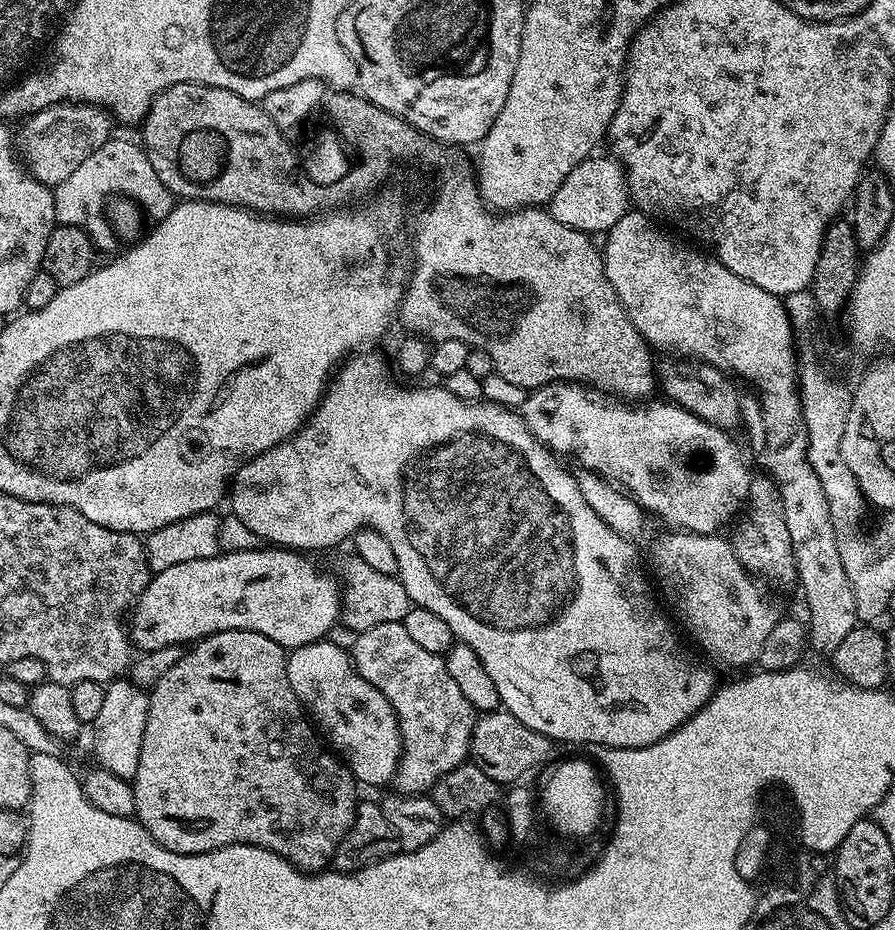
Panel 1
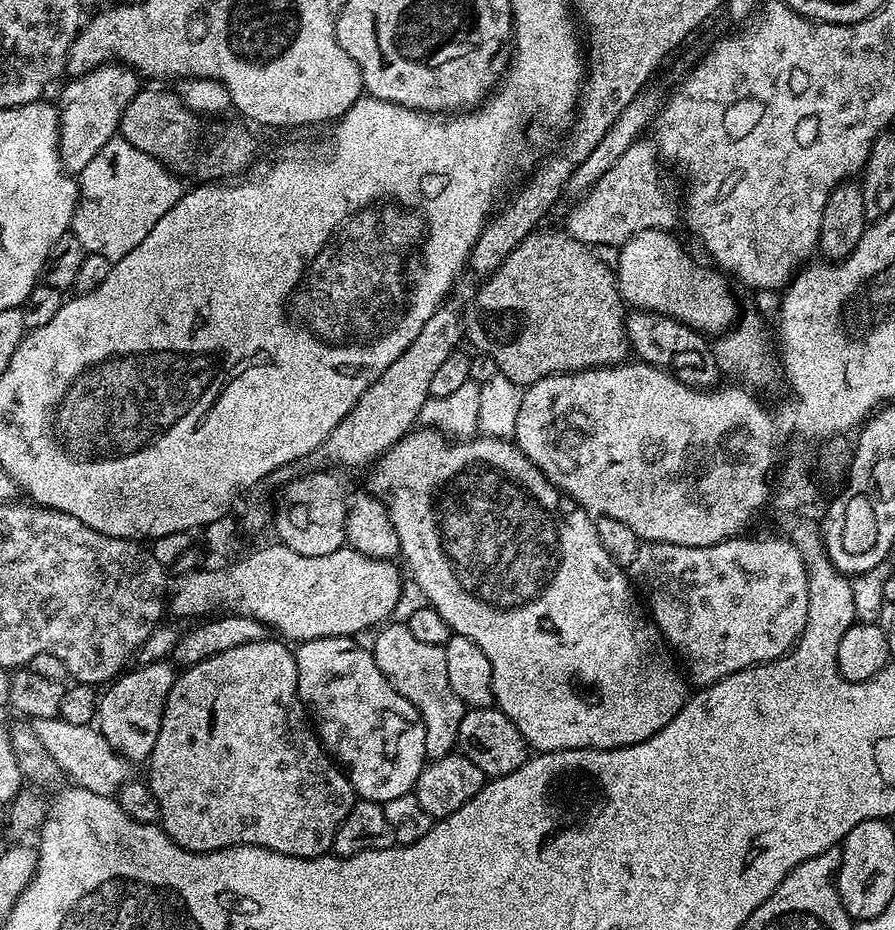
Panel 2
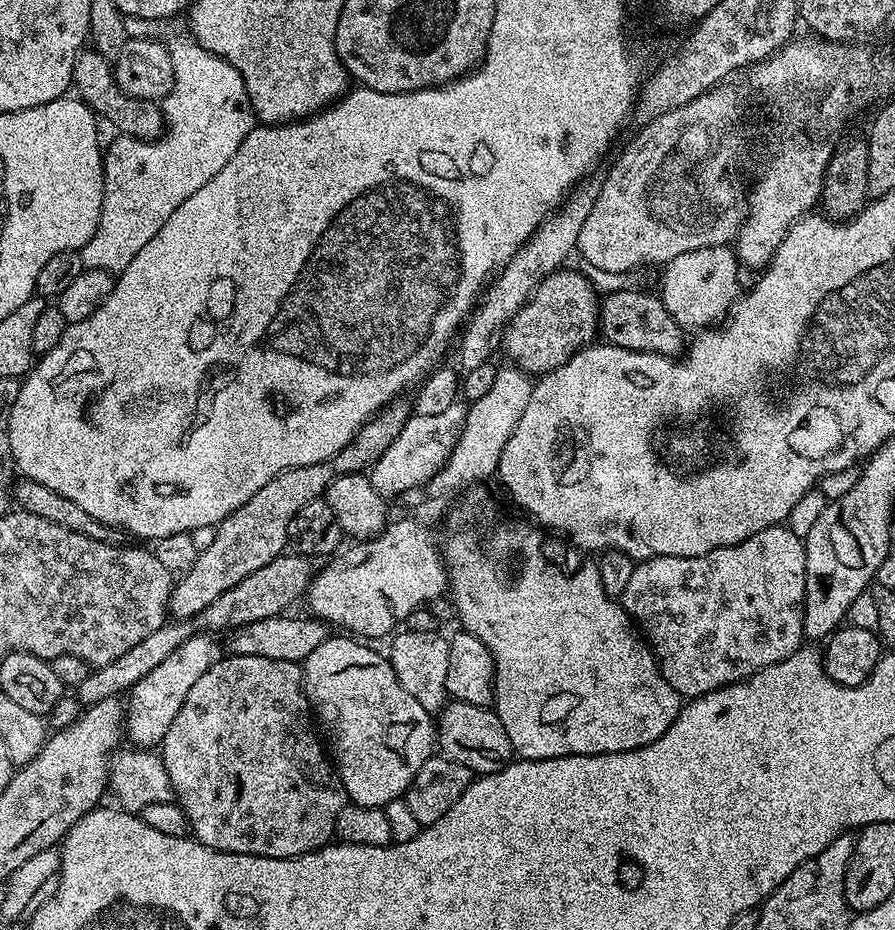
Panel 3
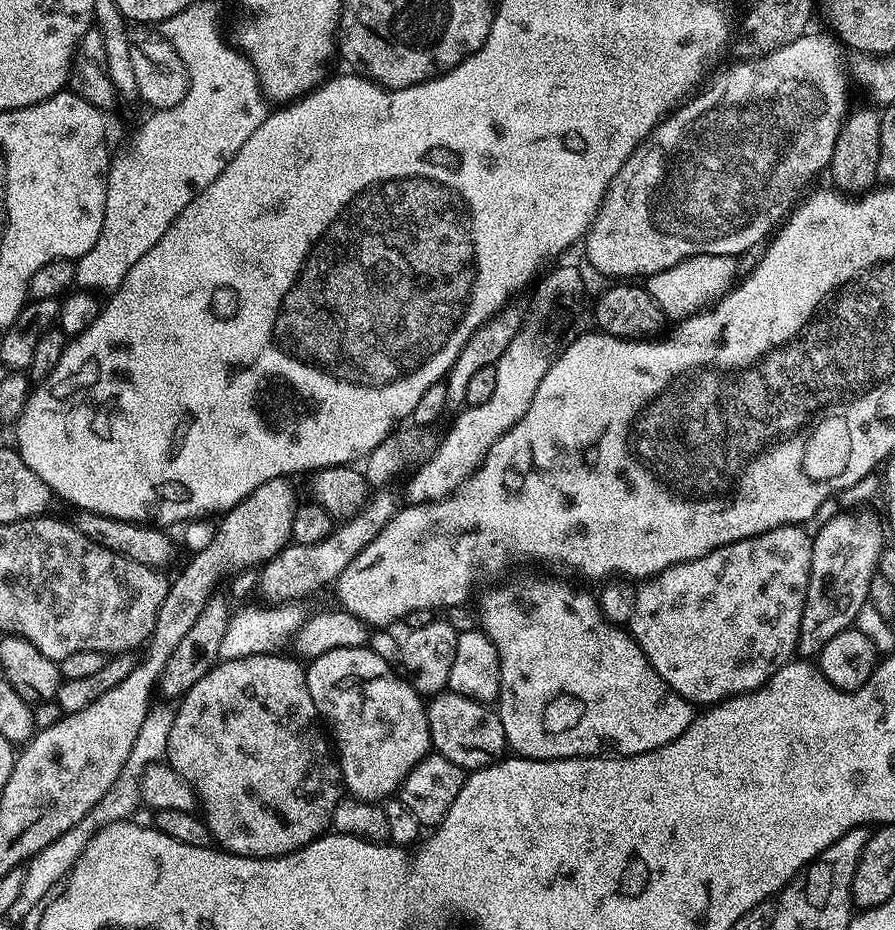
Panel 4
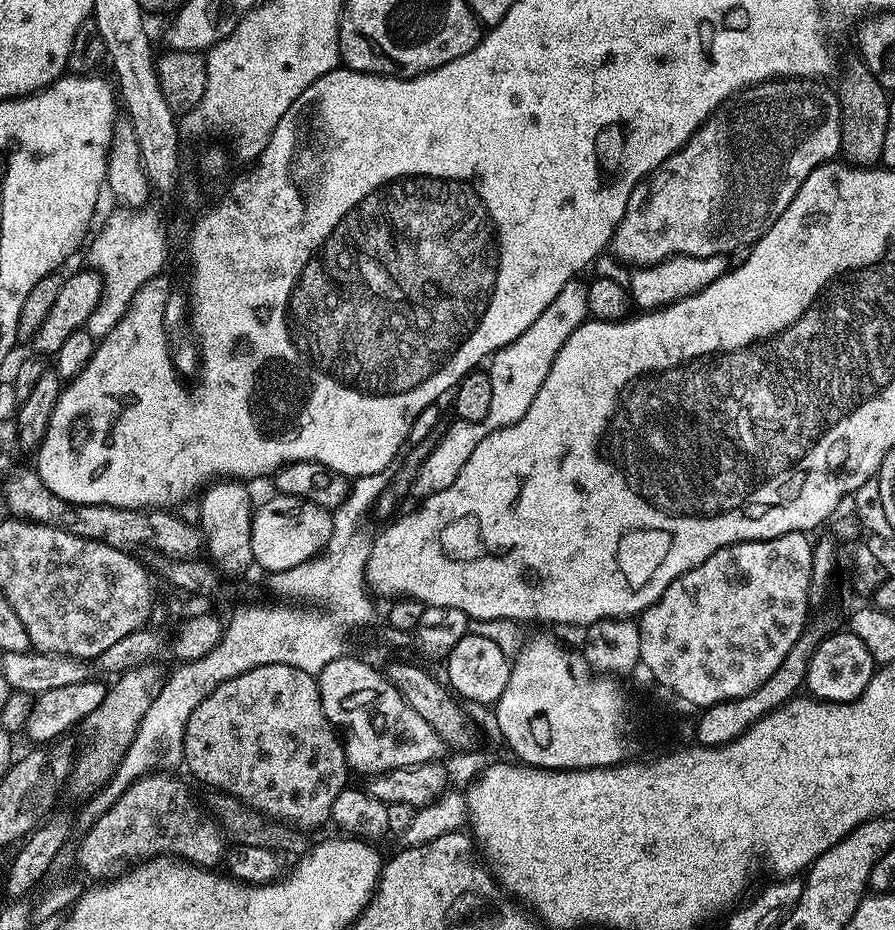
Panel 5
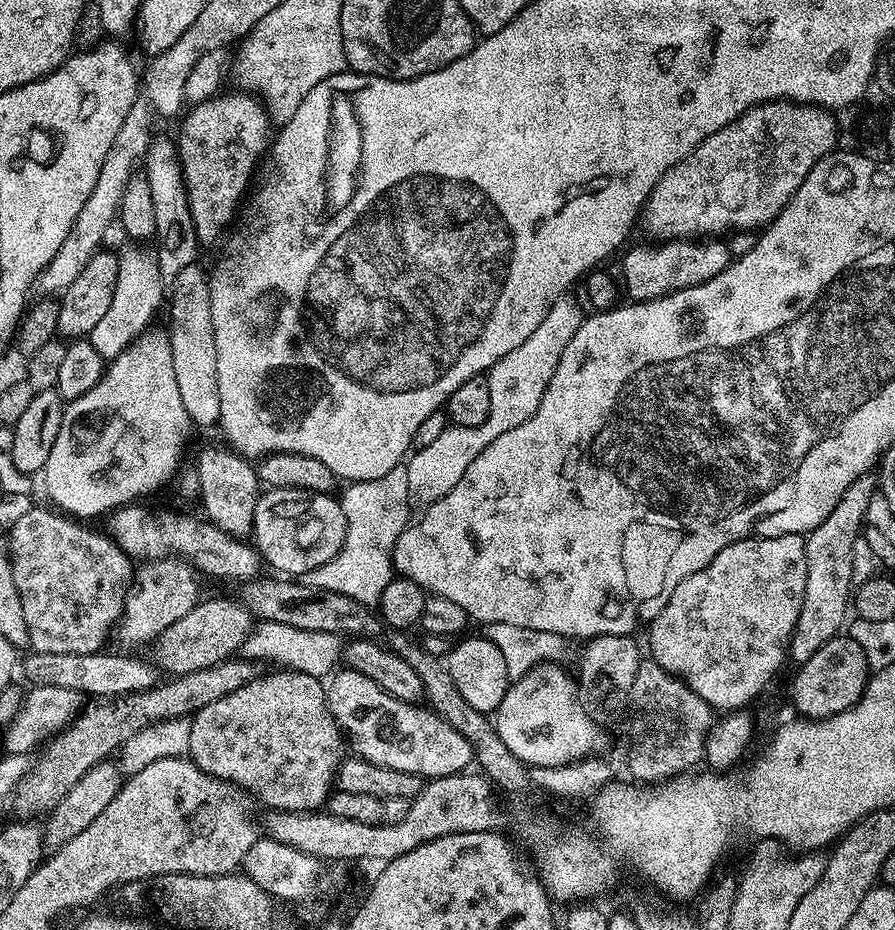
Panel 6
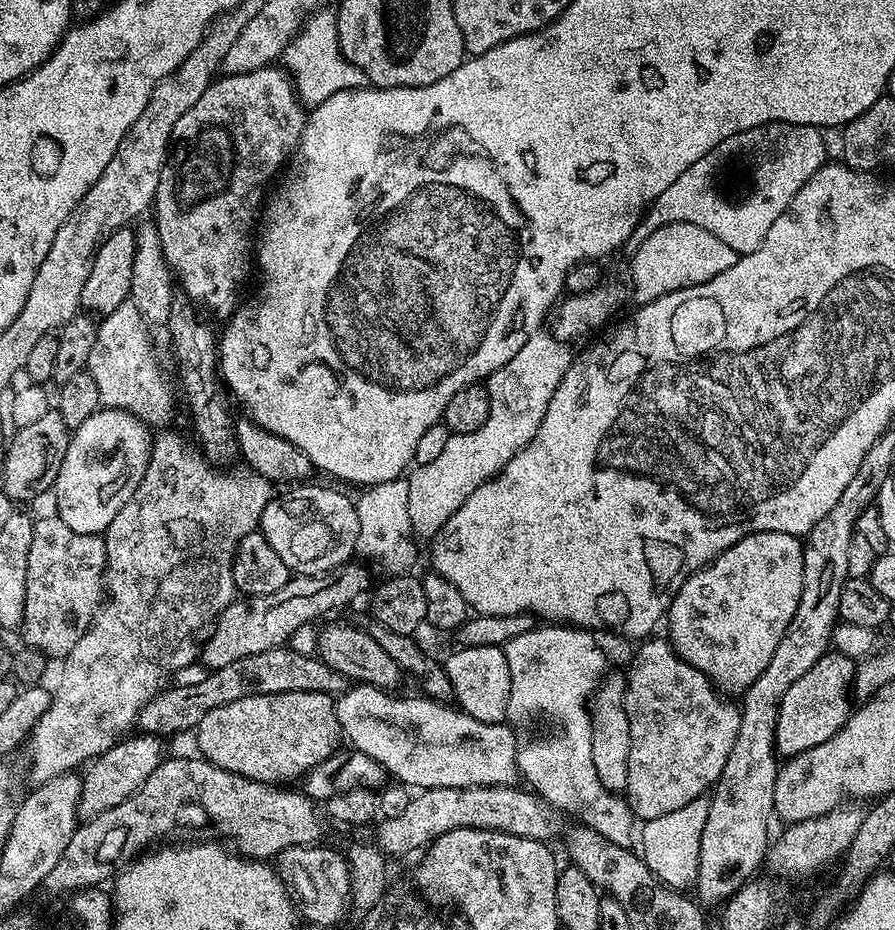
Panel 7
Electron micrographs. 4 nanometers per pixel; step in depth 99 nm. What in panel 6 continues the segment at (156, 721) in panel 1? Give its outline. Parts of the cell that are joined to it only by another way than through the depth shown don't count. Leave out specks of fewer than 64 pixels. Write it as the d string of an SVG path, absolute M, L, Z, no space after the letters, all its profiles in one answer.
M291 670L272 671L276 672L269 676L257 675L255 680L246 682L246 686L234 690L234 694L226 694L194 713L187 755L206 774L246 789L249 796L263 807L265 804L265 809L314 812L327 805L334 791L336 771L346 756L346 740L328 709L325 685L317 677Z

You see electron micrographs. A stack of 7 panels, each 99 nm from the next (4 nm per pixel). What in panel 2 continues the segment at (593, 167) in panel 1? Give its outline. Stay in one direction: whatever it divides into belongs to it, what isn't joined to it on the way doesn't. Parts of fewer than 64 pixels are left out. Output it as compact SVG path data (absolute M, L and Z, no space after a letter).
M641 138L594 182L568 212L568 235L589 246L596 244L625 244L635 232L661 228L675 229L682 216L681 205L676 205L666 181L660 177L662 161L651 139Z

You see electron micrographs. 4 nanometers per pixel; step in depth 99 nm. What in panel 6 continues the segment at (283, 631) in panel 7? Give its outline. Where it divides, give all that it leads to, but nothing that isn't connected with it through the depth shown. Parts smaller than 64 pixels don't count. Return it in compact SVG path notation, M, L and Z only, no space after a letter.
M220 596L214 597L213 600L201 599L200 603L194 606L194 610L190 610L190 614L174 622L172 628L166 629L163 634L156 637L154 663L173 677L209 668L219 660L235 657L243 649L253 627L254 616L239 599L223 600Z

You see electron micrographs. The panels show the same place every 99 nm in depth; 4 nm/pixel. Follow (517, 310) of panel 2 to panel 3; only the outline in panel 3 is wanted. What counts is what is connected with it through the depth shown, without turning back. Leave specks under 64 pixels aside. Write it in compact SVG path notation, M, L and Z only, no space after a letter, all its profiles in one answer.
M551 272L532 293L527 304L514 314L502 333L502 352L515 367L529 374L553 372L574 353L597 339L600 328L601 301L592 284L580 272Z

